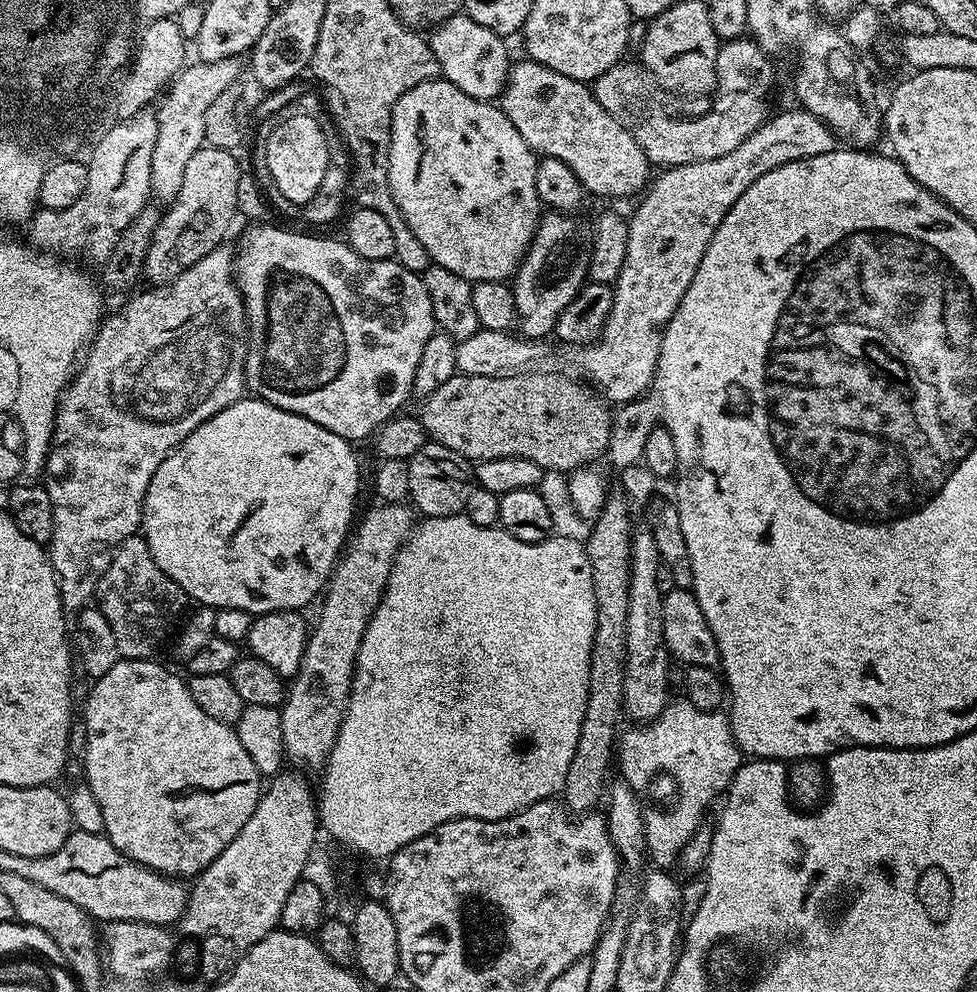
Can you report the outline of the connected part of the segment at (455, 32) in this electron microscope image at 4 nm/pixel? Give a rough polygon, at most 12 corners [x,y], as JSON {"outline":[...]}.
{"outline":[[463,12],[428,38],[443,79],[479,100],[504,90],[505,39]]}

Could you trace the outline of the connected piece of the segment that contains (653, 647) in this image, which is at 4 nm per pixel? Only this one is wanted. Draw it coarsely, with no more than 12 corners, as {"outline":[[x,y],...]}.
{"outline":[[633,531],[624,712],[670,703],[662,566],[652,531]]}

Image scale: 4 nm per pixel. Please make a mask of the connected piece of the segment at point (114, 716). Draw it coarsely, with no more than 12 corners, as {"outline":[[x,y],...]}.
{"outline":[[120,658],[84,708],[103,835],[195,878],[260,771],[185,677]]}

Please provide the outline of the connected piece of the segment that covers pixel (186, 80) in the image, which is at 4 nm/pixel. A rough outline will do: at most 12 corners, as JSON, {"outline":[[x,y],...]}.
{"outline":[[238,56],[181,68],[155,113],[155,199],[175,200]]}

